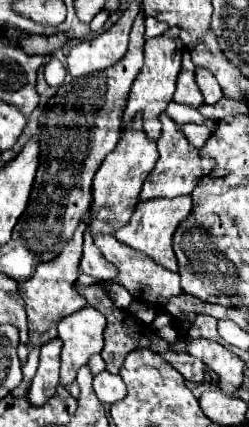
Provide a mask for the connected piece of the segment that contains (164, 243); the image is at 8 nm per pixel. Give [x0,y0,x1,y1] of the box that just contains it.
[115,197,191,271]

